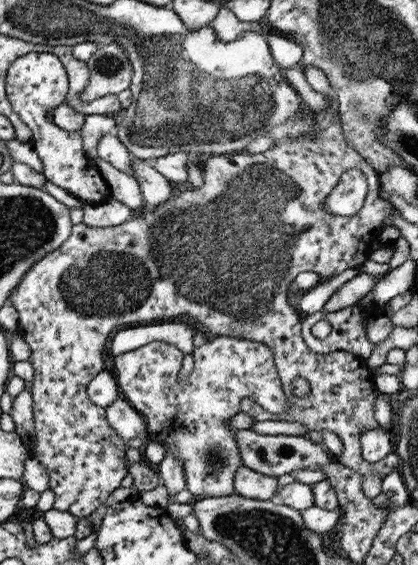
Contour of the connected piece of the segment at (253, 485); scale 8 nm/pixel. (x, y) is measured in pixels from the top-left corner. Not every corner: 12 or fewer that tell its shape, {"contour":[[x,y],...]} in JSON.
{"contour":[[246,466],[233,476],[234,495],[273,500],[276,478]]}

